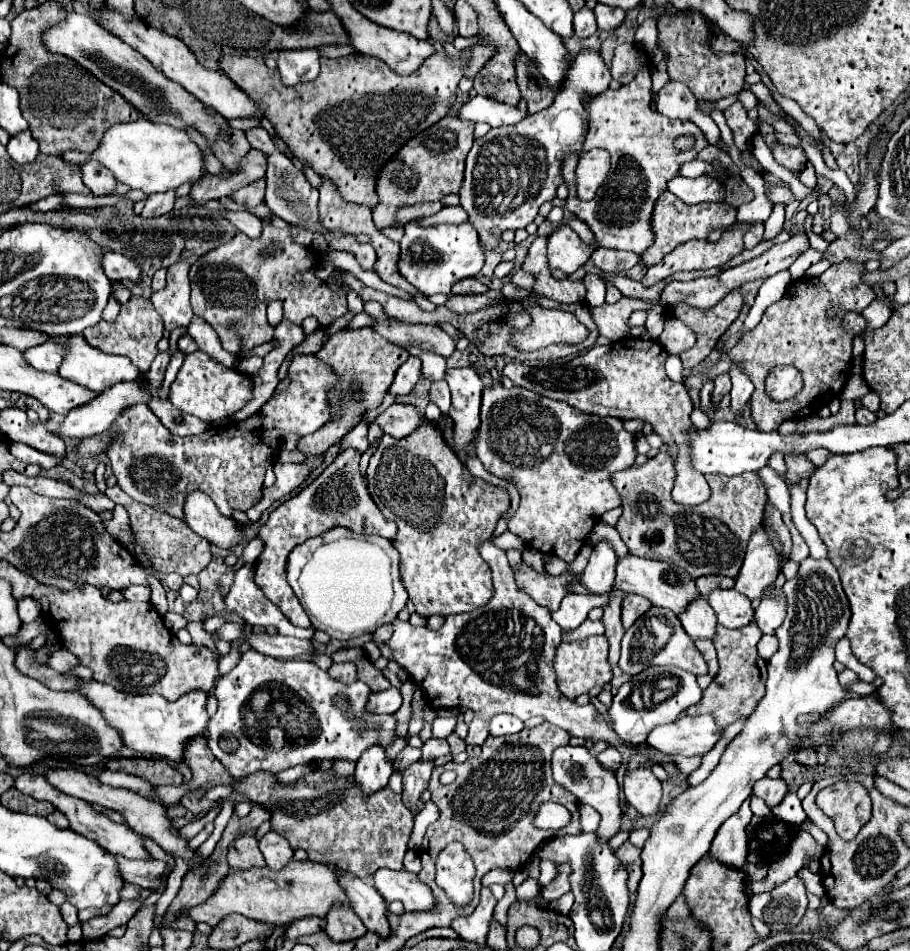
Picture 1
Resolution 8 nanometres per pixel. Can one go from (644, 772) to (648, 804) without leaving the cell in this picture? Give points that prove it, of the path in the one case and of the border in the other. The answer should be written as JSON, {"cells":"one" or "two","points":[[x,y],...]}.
{"cells":"one","points":[[646,788]]}

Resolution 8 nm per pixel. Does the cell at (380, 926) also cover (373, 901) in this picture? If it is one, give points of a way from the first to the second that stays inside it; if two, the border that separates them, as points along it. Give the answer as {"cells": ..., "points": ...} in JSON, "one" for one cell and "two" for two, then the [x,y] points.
{"cells":"one","points":[[376,914]]}

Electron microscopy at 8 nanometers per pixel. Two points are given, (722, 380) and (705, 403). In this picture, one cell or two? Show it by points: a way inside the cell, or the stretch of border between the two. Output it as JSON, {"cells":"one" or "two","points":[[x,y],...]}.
{"cells":"two","points":[[713,406],[712,395],[715,387],[714,380]]}

